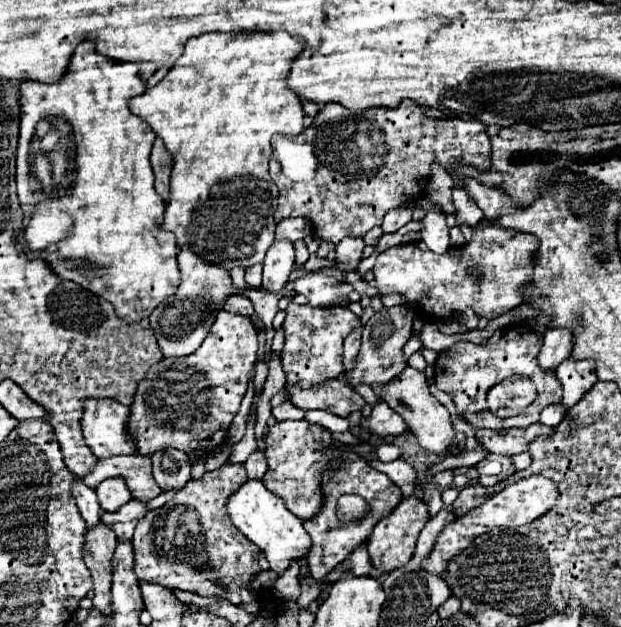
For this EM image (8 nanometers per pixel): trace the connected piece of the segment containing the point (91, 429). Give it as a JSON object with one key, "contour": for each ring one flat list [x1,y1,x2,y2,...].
{"contour":[[90,398,82,406,82,436,96,458,134,454,134,440,128,436,128,406,112,398]]}

